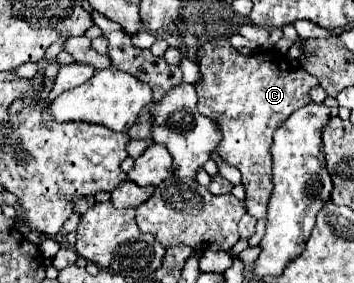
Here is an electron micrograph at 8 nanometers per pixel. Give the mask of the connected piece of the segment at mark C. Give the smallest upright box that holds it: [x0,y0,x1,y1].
[193,43,319,219]

